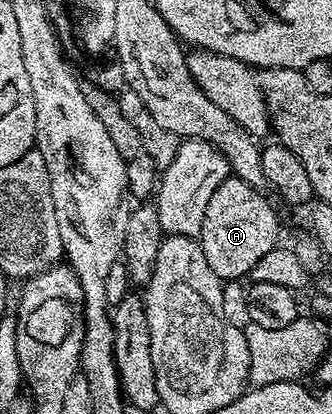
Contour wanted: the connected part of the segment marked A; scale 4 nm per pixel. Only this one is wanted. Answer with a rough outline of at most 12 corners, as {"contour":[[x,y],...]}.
{"contour":[[243,179],[208,200],[200,242],[223,281],[279,246],[278,215]]}

